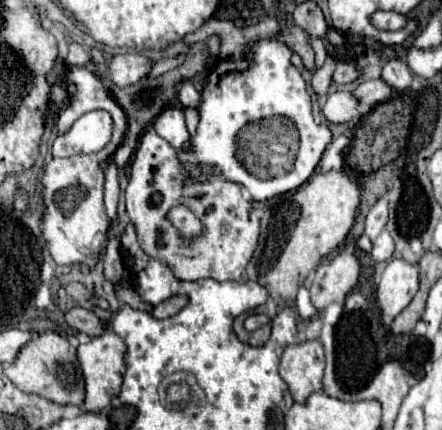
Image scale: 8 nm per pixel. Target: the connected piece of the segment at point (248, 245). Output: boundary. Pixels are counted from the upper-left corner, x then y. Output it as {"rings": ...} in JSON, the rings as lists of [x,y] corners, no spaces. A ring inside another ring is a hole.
{"rings":[[[151,128],[141,136],[141,144],[131,164],[127,214],[137,228],[143,250],[151,258],[169,266],[179,280],[239,280],[257,248],[261,230],[253,202],[247,198],[243,186],[225,182],[225,176],[219,170],[213,170],[209,182],[193,182],[193,186],[185,186],[185,170],[181,170],[181,162],[177,162],[177,150]],[[181,202],[201,218],[201,226],[205,226],[201,238],[181,242],[181,234],[177,234],[177,228],[169,222],[169,210],[181,206]]]}

